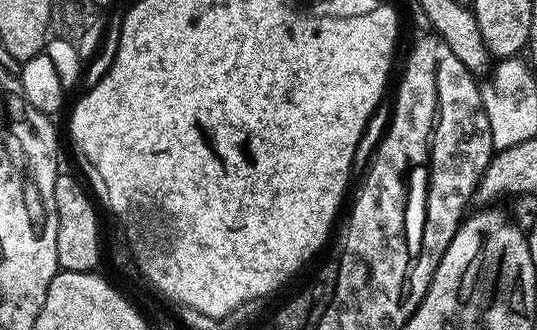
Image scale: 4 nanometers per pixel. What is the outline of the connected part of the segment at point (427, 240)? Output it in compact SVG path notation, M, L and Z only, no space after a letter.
M441 46L436 66L436 125L432 129L430 170L428 173L428 196L426 197L426 221L422 229L422 245L415 252L412 267L408 270L406 301L416 306L426 297L430 281L446 253L454 233L462 226L476 198L482 173L492 160L494 148L490 121L486 121L486 109L480 96L481 84L477 76L450 49Z

